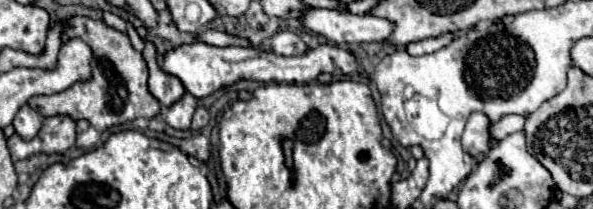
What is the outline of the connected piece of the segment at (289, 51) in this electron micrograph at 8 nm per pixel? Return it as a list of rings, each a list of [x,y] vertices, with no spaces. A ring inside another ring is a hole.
[[[277,32],[271,38],[271,48],[275,54],[279,56],[295,56],[295,54],[303,54],[307,52],[305,42],[295,34],[295,32]]]

